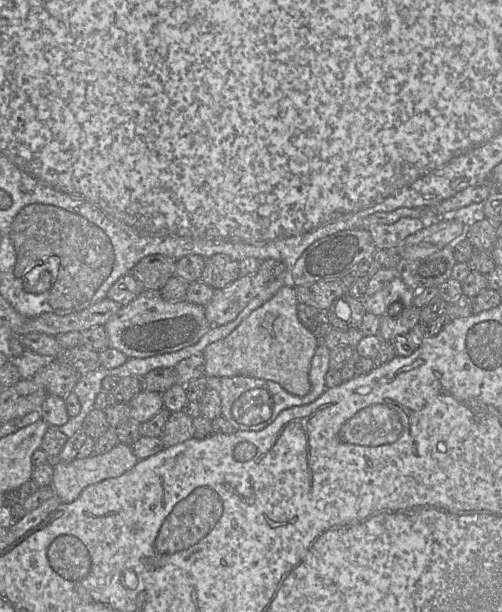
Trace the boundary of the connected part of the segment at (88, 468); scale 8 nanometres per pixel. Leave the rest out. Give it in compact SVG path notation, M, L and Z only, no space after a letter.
M118 442L110 451L92 454L85 458L75 458L69 462L53 461L52 486L61 503L73 502L87 486L108 478L114 478L132 468L139 459L134 455L131 445Z

